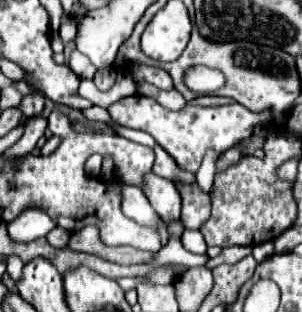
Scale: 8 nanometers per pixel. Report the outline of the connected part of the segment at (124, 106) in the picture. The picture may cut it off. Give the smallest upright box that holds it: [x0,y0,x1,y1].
[107,95,271,173]

